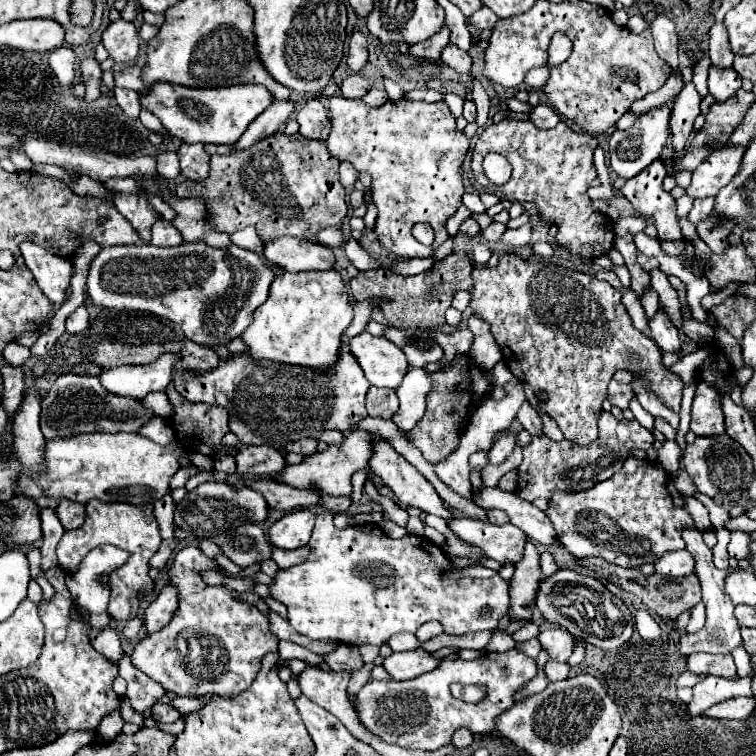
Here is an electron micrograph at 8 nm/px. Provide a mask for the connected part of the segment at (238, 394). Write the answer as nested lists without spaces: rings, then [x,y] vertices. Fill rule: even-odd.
[[[378,298],[358,302],[354,306],[354,320],[344,332],[344,346],[334,368],[326,372],[314,372],[310,368],[286,366],[278,362],[254,362],[248,352],[240,356],[230,356],[220,362],[216,370],[208,374],[174,374],[176,390],[190,402],[216,404],[228,410],[230,414],[230,432],[238,436],[238,442],[250,444],[268,444],[276,450],[284,450],[284,444],[296,438],[318,438],[324,430],[342,430],[358,424],[366,418],[366,392],[370,382],[362,374],[360,366],[348,352],[348,340],[364,330],[370,322],[372,308],[380,304]]]

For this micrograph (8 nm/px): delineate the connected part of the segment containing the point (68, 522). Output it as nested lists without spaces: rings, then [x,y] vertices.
[[[60,500],[58,508],[56,508],[56,516],[60,518],[60,522],[66,530],[78,528],[84,522],[84,506],[78,502],[72,502],[72,500]]]

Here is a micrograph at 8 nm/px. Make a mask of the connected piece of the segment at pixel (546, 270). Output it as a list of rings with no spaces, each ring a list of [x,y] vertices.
[[[504,254],[504,256],[500,256],[498,266],[494,266],[494,268],[476,268],[476,270],[472,272],[472,280],[474,280],[474,288],[470,290],[470,294],[472,294],[472,300],[470,300],[472,312],[480,314],[480,316],[490,324],[490,330],[492,330],[492,334],[494,334],[494,338],[496,338],[496,344],[498,344],[500,350],[502,350],[502,360],[504,360],[504,364],[510,368],[510,372],[512,372],[520,382],[530,384],[532,390],[534,390],[534,394],[536,394],[536,398],[538,398],[538,392],[540,392],[540,390],[546,392],[546,400],[540,402],[540,398],[538,398],[538,404],[540,404],[540,408],[558,424],[558,428],[562,430],[562,434],[564,434],[566,440],[576,442],[576,444],[590,444],[590,442],[594,442],[594,440],[598,438],[598,426],[596,426],[596,422],[598,422],[598,414],[602,412],[602,402],[606,400],[606,386],[608,386],[608,382],[612,380],[614,372],[616,372],[616,370],[622,370],[622,368],[628,368],[628,370],[632,370],[634,374],[640,372],[640,370],[646,372],[646,380],[650,382],[652,392],[654,392],[670,410],[674,410],[676,414],[680,412],[682,386],[684,386],[684,384],[682,384],[682,378],[676,376],[674,372],[666,370],[666,366],[662,364],[662,352],[658,350],[658,346],[656,346],[650,338],[646,338],[640,330],[636,330],[636,328],[632,326],[632,320],[630,320],[630,316],[628,316],[628,312],[626,312],[626,308],[624,308],[624,304],[622,304],[622,292],[616,290],[616,288],[612,288],[608,282],[600,282],[600,280],[594,278],[594,276],[588,276],[588,274],[582,274],[582,272],[574,272],[574,270],[568,270],[568,268],[560,268],[560,266],[554,266],[554,264],[522,260],[522,258],[518,258],[516,254]]]

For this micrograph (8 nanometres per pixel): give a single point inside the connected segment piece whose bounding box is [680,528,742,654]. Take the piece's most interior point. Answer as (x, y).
(721, 634)

